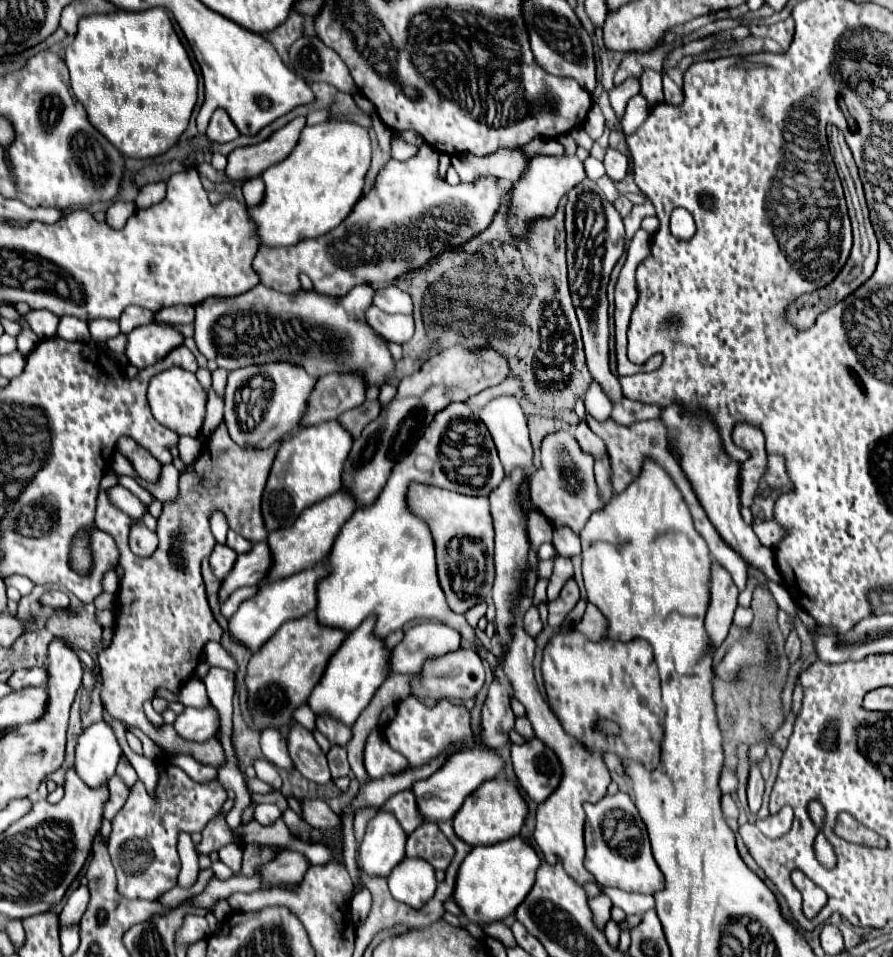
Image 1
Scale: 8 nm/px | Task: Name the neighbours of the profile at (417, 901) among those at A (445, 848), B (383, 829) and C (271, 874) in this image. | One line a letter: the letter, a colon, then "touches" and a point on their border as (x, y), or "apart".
A: touches (422, 858)
B: touches (395, 866)
C: apart

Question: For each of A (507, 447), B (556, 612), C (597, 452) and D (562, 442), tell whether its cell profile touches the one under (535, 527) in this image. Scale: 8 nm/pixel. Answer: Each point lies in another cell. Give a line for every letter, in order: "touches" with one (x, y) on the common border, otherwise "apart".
A: touches (528, 517)
B: apart
C: apart
D: touches (545, 517)

